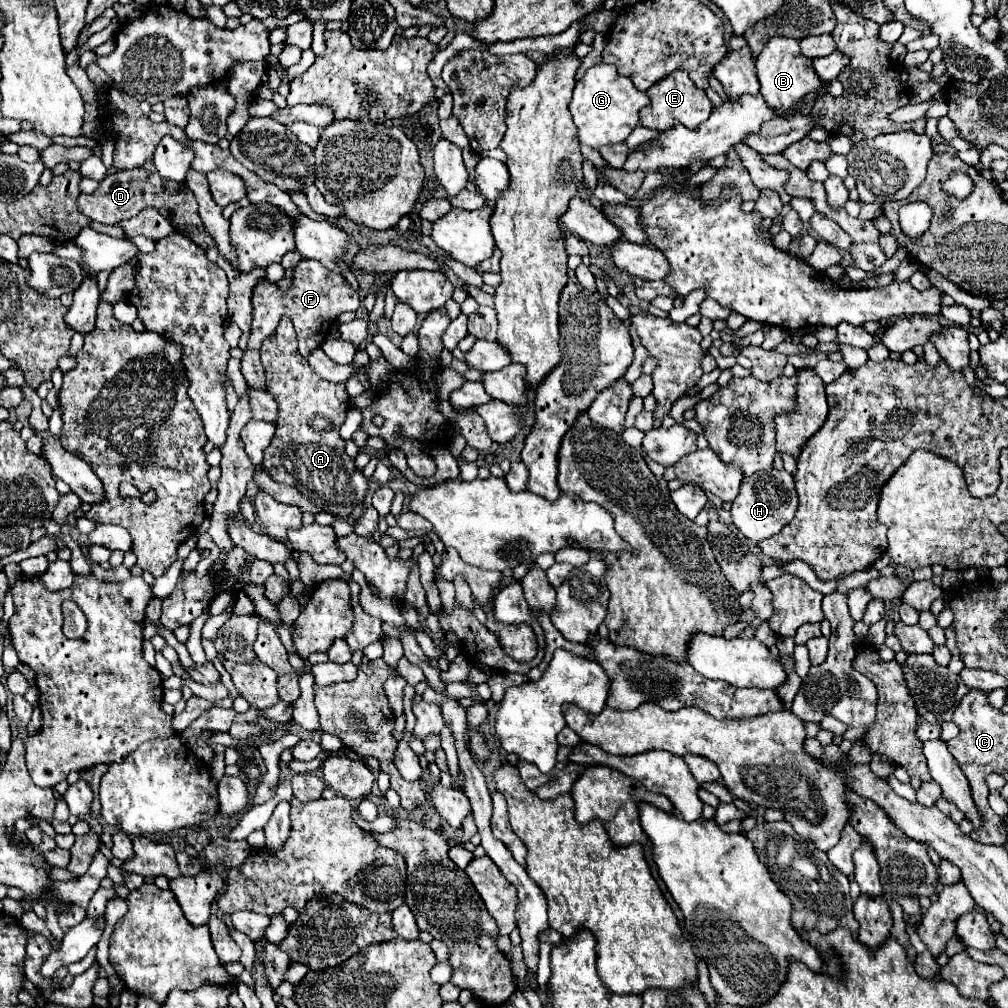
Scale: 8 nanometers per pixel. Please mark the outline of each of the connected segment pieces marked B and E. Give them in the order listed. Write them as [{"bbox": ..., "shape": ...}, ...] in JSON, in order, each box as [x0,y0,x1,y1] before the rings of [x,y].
[{"bbox":[757,38,823,118],"shape":[[[771,38],[763,52],[757,56],[757,78],[761,84],[761,96],[765,98],[767,106],[777,110],[777,116],[789,118],[803,112],[805,96],[811,92],[819,92],[823,82],[813,70],[813,60],[803,56],[799,50],[799,42],[791,38]]]},{"bbox":[639,70,713,130],"shape":[[[681,70],[673,72],[671,76],[663,78],[663,80],[659,80],[659,84],[653,84],[647,90],[647,96],[651,98],[651,106],[642,108],[639,115],[641,115],[641,126],[649,129],[667,130],[672,128],[675,122],[678,122],[673,122],[673,120],[681,120],[681,124],[685,124],[687,128],[693,130],[693,128],[697,128],[701,124],[701,120],[707,120],[711,110],[713,110],[713,104],[707,98],[705,90],[697,88],[693,84],[693,80],[687,76],[687,72],[681,72]]]}]

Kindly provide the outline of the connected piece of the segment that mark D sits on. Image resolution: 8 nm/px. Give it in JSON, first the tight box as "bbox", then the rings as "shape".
{"bbox":[77,158,215,246],"shape":[[[149,158],[143,166],[135,170],[123,170],[107,176],[105,180],[99,182],[99,188],[93,194],[79,194],[77,198],[79,212],[85,214],[91,220],[103,222],[103,224],[117,224],[121,220],[133,218],[139,210],[151,206],[157,212],[161,212],[167,220],[175,224],[175,228],[189,236],[195,244],[199,246],[215,246],[215,240],[211,240],[211,234],[203,226],[203,220],[197,212],[197,200],[187,188],[185,182],[173,182],[167,178],[161,178],[157,174],[157,168],[153,166],[153,160]]]}

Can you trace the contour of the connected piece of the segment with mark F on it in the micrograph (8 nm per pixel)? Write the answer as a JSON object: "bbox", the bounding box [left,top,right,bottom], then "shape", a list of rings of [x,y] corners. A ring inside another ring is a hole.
{"bbox":[241,260,359,390],"shape":[[[301,260],[297,264],[297,268],[293,272],[293,282],[287,290],[281,290],[277,284],[269,284],[261,278],[259,284],[255,286],[255,292],[253,292],[251,336],[249,336],[249,342],[247,342],[247,350],[241,358],[241,372],[247,380],[247,384],[251,388],[257,388],[257,390],[267,388],[265,368],[263,368],[261,358],[259,358],[259,348],[261,348],[261,342],[275,332],[281,316],[291,318],[295,332],[299,336],[299,350],[301,350],[303,356],[307,356],[311,350],[319,348],[325,342],[325,338],[327,338],[333,322],[337,320],[337,316],[341,312],[347,312],[347,310],[359,310],[357,290],[353,290],[339,274],[329,272],[327,268],[323,268],[315,260]]]}

